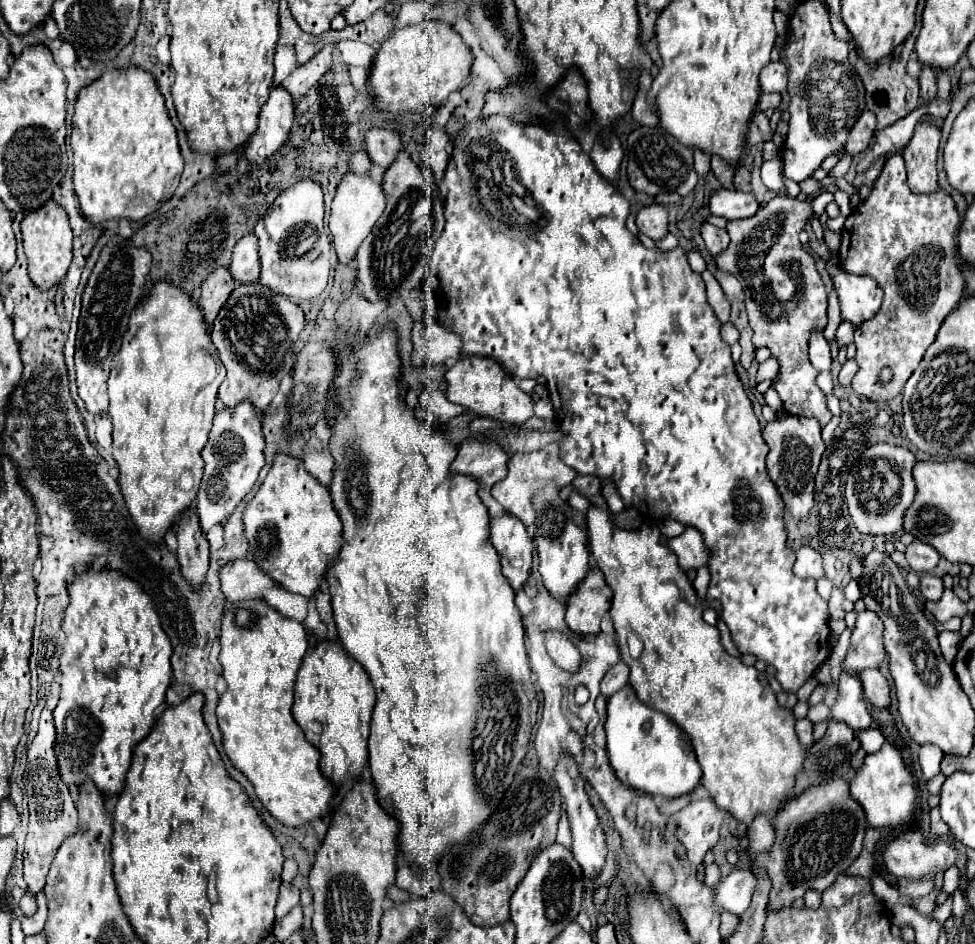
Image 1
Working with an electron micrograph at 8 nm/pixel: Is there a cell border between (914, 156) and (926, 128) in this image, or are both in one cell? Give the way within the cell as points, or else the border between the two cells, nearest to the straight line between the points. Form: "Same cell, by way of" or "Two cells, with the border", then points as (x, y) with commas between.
Same cell, by way of (918, 142)

